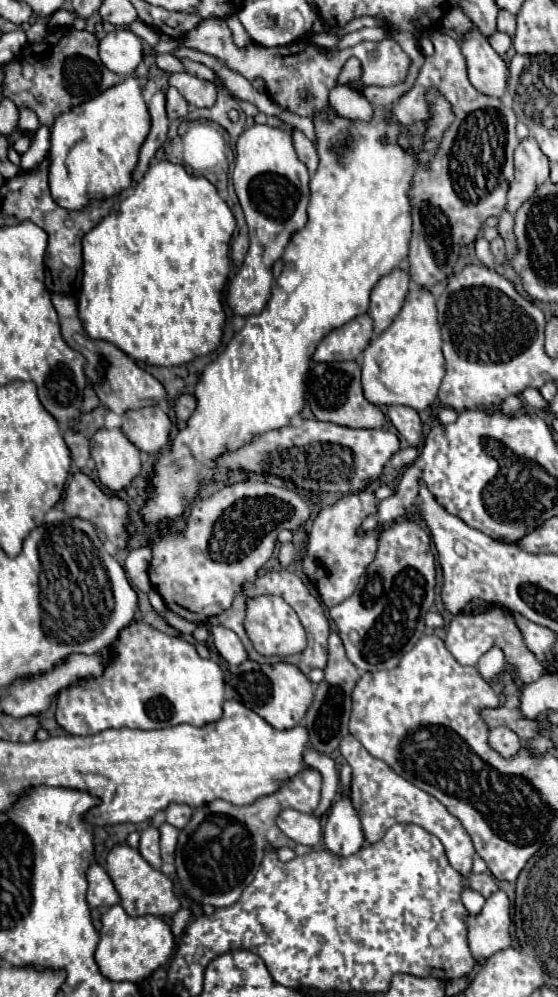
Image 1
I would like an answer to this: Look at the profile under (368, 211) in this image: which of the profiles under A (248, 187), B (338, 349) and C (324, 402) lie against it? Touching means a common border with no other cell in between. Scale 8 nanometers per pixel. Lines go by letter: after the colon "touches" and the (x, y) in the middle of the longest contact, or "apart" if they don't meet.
A: touches (306, 213)
B: touches (333, 330)
C: touches (305, 382)

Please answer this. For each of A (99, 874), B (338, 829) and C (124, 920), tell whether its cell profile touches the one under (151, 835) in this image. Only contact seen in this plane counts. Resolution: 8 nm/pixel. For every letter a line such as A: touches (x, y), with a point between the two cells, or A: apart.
A: apart
B: apart
C: apart

